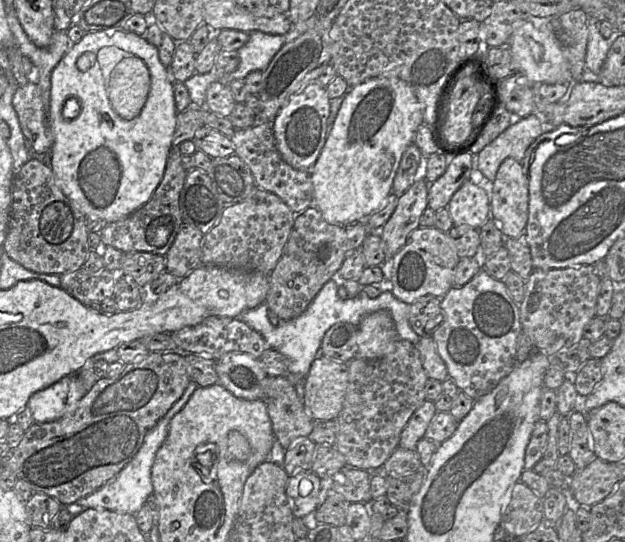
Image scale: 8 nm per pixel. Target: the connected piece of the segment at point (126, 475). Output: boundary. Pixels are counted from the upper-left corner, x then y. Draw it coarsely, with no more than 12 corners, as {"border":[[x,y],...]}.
{"border":[[199,385],[147,432],[127,465],[77,500],[85,509],[135,515],[153,492],[151,468],[170,420]]}

